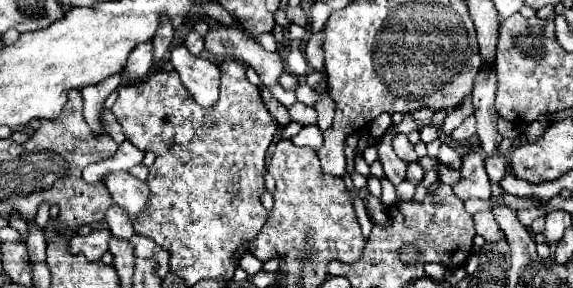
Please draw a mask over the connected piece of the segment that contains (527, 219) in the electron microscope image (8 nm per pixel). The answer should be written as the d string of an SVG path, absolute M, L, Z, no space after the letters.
M540 207L540 209L528 209L528 211L518 211L518 219L520 219L526 227L530 227L532 221L536 219L536 215L546 215L546 213L550 213L550 209L546 209L546 207Z

